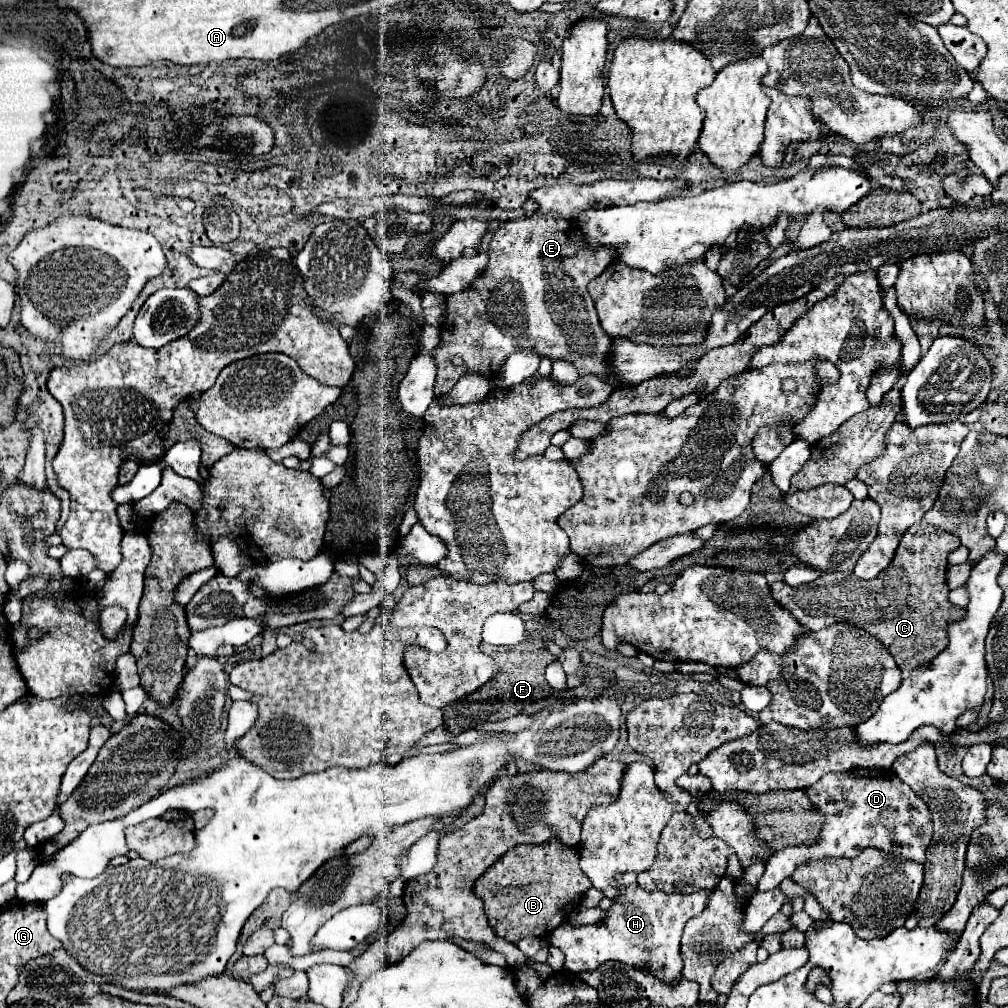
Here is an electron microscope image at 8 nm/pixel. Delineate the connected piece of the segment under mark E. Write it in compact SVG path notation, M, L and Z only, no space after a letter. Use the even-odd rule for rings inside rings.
M538 210L532 216L508 220L502 228L496 230L490 242L490 262L482 276L478 276L466 292L448 296L446 320L440 330L440 344L434 352L438 366L438 376L434 384L436 396L444 396L446 392L450 392L466 370L474 370L488 378L494 378L512 352L530 346L534 346L540 356L564 358L574 362L578 374L598 374L612 386L618 386L616 378L608 374L606 364L612 338L600 326L594 300L586 290L586 284L600 276L614 258L616 250L612 246L590 246L576 220L566 220L554 212ZM450 356L460 356L466 368L460 370L458 366L452 366Z

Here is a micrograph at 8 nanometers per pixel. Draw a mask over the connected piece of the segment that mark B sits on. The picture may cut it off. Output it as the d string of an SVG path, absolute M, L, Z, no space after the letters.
M552 838L544 844L522 844L508 850L500 860L496 860L474 884L474 892L484 900L486 916L496 932L496 936L516 944L526 936L550 936L568 916L580 906L586 890L592 888L592 882L578 866L578 850L562 844L558 838Z

